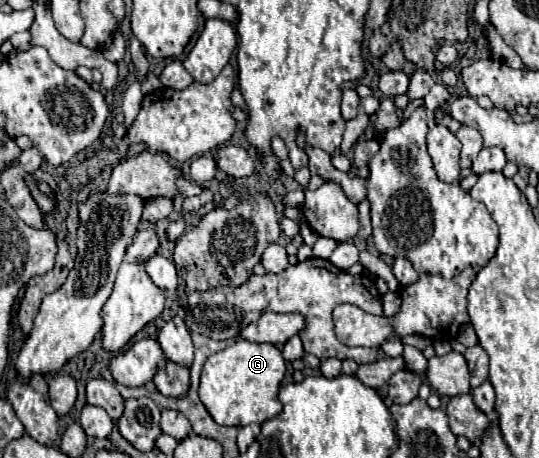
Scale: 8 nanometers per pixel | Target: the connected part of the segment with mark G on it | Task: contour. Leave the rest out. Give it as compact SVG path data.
M237 339L231 347L225 347L223 351L211 355L205 361L203 371L201 371L199 399L217 425L227 425L227 427L245 427L245 425L253 425L253 423L261 425L263 421L277 417L281 413L281 403L277 399L277 393L279 393L283 375L285 375L285 361L281 357L281 351L275 345Z

